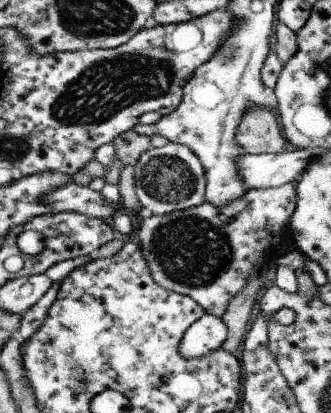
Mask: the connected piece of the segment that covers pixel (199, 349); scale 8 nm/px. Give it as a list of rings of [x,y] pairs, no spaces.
[[[205,313],[186,330],[178,345],[178,353],[184,359],[200,359],[202,355],[210,355],[210,351],[220,348],[227,335],[228,327],[222,317]]]

